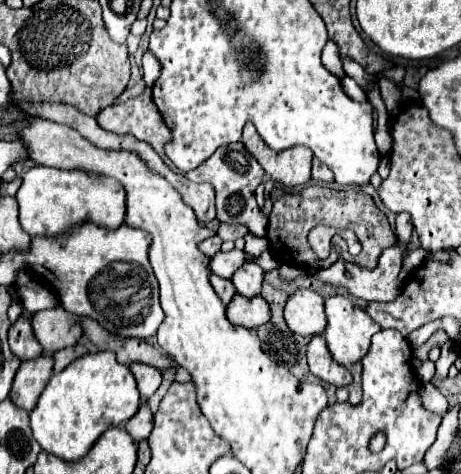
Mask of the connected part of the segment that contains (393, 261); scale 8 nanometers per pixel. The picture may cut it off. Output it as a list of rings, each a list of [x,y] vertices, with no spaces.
[[[400,213],[396,215],[396,243],[394,247],[388,247],[382,251],[380,255],[380,263],[376,269],[362,269],[354,263],[348,263],[344,259],[338,259],[332,267],[328,269],[318,269],[316,277],[328,285],[334,285],[358,299],[364,299],[364,301],[392,301],[398,297],[398,293],[402,291],[402,283],[398,279],[398,273],[402,269],[402,255],[408,247],[408,241],[410,241],[410,235],[412,235],[414,227],[412,227],[412,221],[410,221],[410,215],[408,213]]]

